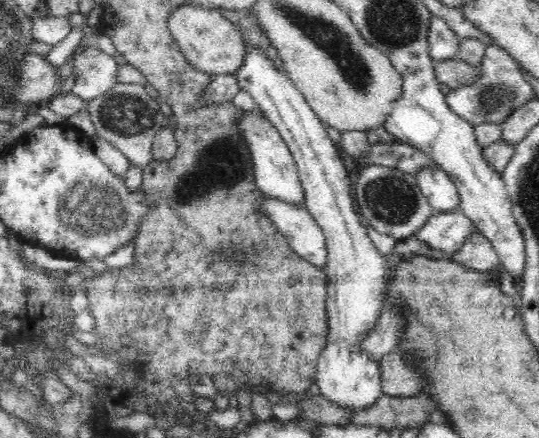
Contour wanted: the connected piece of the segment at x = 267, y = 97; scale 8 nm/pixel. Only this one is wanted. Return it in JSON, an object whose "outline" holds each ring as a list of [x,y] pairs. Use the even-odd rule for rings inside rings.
{"outline":[[[245,43],[247,51],[241,66],[236,70],[239,89],[246,90],[259,106],[264,117],[279,131],[284,143],[289,147],[290,153],[296,162],[298,176],[302,183],[305,202],[303,206],[314,216],[317,224],[323,229],[326,238],[328,259],[324,266],[327,273],[326,287],[326,311],[328,316],[328,333],[326,345],[317,357],[316,383],[319,385],[320,394],[334,404],[342,408],[352,408],[360,411],[371,404],[375,404],[381,398],[382,376],[379,369],[379,361],[371,359],[369,353],[365,353],[359,344],[367,338],[369,330],[375,326],[385,304],[387,284],[393,273],[393,264],[387,255],[381,255],[375,244],[367,235],[366,227],[359,220],[359,214],[355,212],[353,196],[351,196],[351,182],[345,171],[345,165],[341,161],[340,147],[333,144],[323,121],[309,106],[303,93],[289,79],[281,66],[273,64],[273,59],[267,57],[267,53],[261,48]]]}

